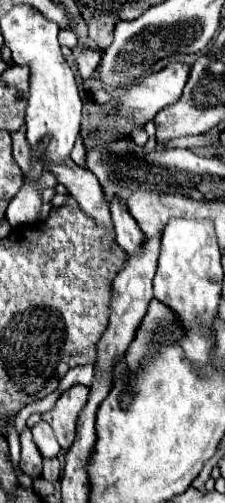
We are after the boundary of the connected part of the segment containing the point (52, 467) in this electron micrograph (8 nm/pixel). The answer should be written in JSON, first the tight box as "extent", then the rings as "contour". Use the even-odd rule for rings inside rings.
{"extent":[43,459,61,483],"contour":[[[45,459],[43,461],[43,479],[57,483],[61,479],[61,463],[59,459]]]}

